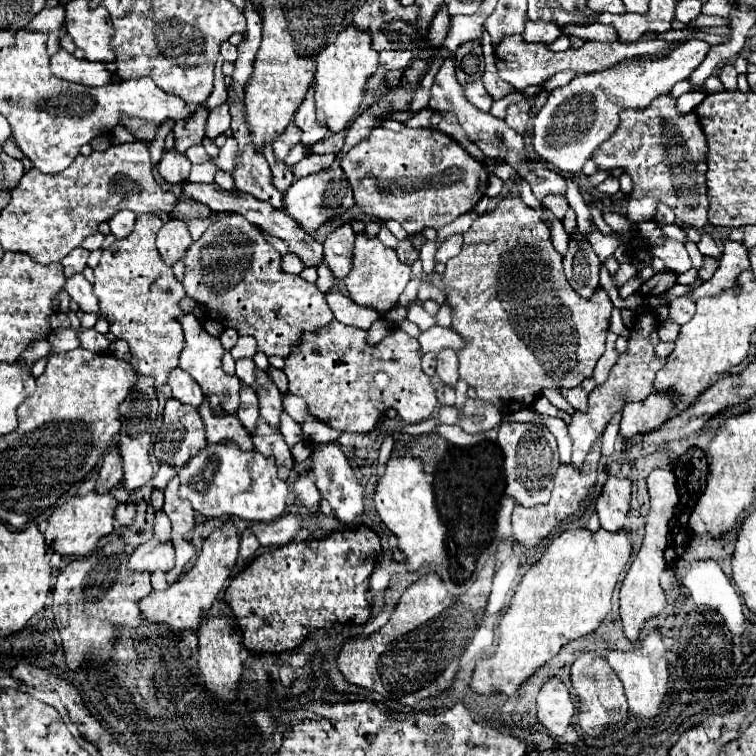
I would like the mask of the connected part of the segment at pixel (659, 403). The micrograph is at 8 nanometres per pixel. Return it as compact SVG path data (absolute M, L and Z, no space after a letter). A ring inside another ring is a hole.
M652 393L648 399L638 403L626 403L622 411L618 443L624 453L630 449L630 441L642 433L658 429L674 411L672 397L668 393Z

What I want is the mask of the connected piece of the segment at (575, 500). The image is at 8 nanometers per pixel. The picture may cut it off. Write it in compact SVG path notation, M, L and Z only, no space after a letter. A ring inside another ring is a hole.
M600 441L588 453L582 471L576 471L572 465L560 465L560 469L556 473L556 479L554 479L554 489L552 489L552 497L550 497L548 505L536 505L532 509L526 509L526 507L520 507L520 505L514 507L512 529L514 529L516 541L520 545L524 545L526 549L536 547L542 539L546 539L558 527L558 523L562 523L566 517L574 515L580 509L580 503L590 495L590 489L596 485L598 459L600 459Z

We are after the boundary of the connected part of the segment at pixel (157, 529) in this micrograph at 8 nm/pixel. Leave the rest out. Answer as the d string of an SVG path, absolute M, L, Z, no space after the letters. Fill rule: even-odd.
M158 511L158 513L156 513L156 521L154 521L154 537L156 537L160 543L170 541L170 519L166 517L164 511Z

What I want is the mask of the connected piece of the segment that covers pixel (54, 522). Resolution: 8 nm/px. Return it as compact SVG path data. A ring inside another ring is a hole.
M88 493L86 497L70 497L64 505L56 507L50 515L48 529L44 533L46 543L52 547L52 551L60 553L62 557L88 557L98 541L114 531L114 509L118 501L112 493Z

